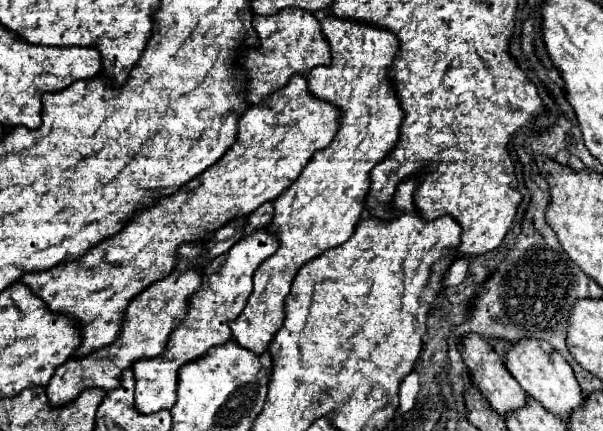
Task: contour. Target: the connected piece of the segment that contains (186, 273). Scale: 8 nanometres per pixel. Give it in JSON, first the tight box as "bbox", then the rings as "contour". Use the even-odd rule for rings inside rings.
{"bbox":[46,242,204,406],"contour":[[[204,242],[180,246],[178,268],[174,268],[174,272],[168,278],[164,278],[164,280],[152,284],[150,288],[146,288],[144,292],[140,292],[128,304],[128,308],[124,312],[120,334],[110,346],[100,348],[100,350],[88,354],[86,358],[78,358],[78,360],[70,358],[54,372],[54,376],[46,388],[46,396],[52,406],[66,406],[68,402],[76,400],[86,388],[104,388],[104,390],[118,388],[124,368],[130,368],[132,362],[136,362],[140,358],[158,356],[166,348],[172,328],[176,326],[176,322],[180,318],[184,318],[188,298],[200,288],[202,272],[192,272],[192,260],[196,260],[196,256],[200,256],[200,248],[204,248]]]}

